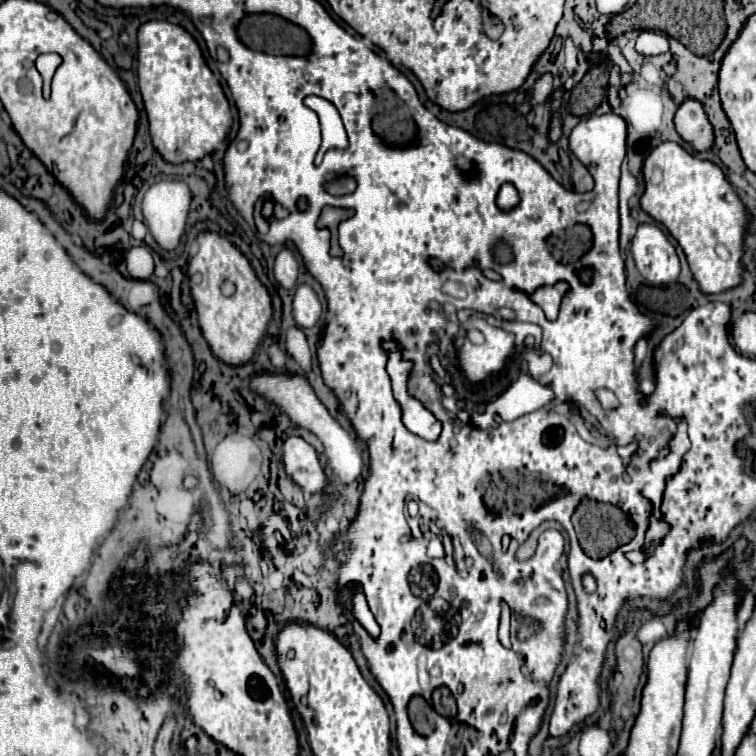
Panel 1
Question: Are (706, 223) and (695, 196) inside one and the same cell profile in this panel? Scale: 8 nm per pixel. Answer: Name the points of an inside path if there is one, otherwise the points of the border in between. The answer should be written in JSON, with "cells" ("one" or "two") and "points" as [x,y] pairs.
{"cells":"one","points":[[697,208]]}

